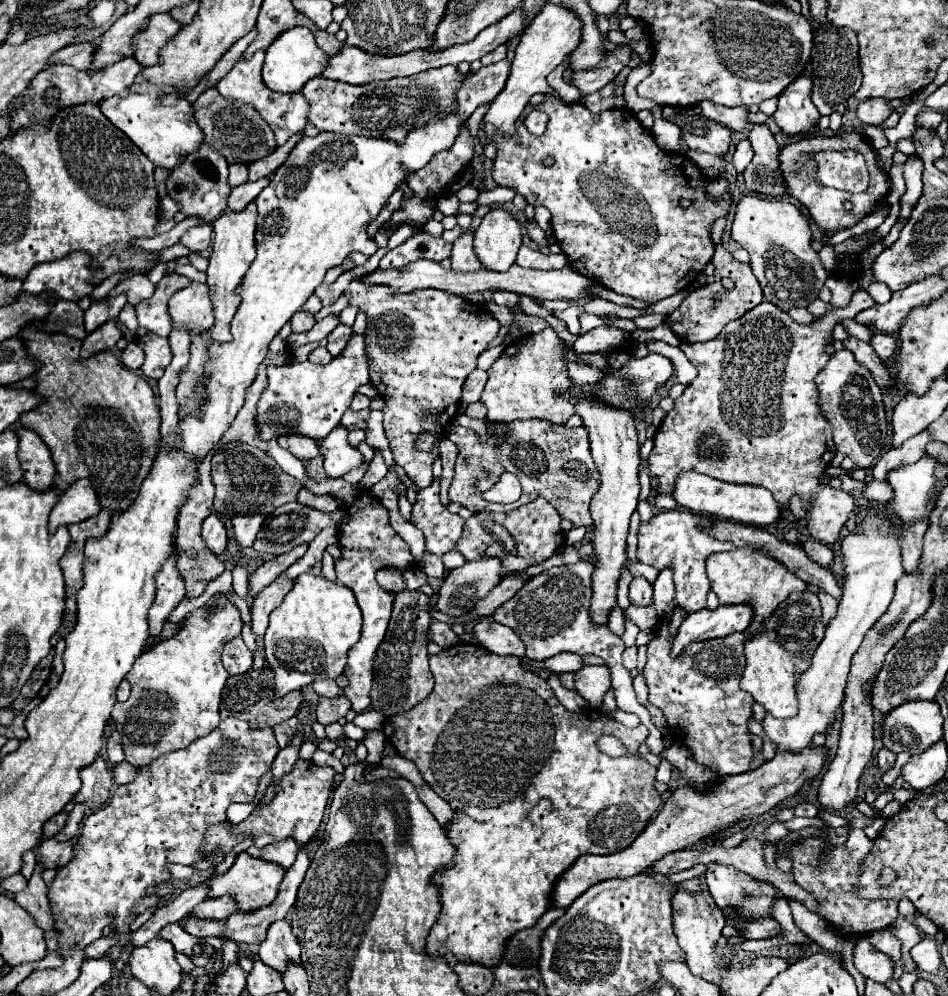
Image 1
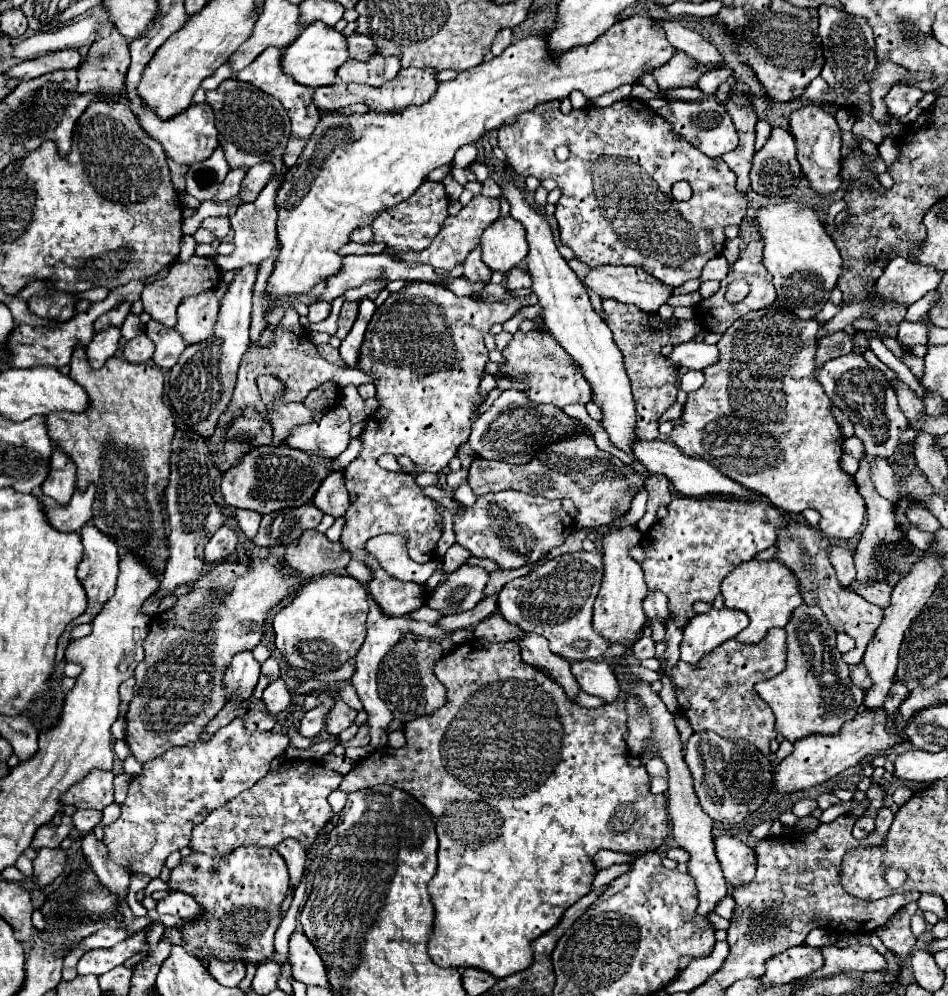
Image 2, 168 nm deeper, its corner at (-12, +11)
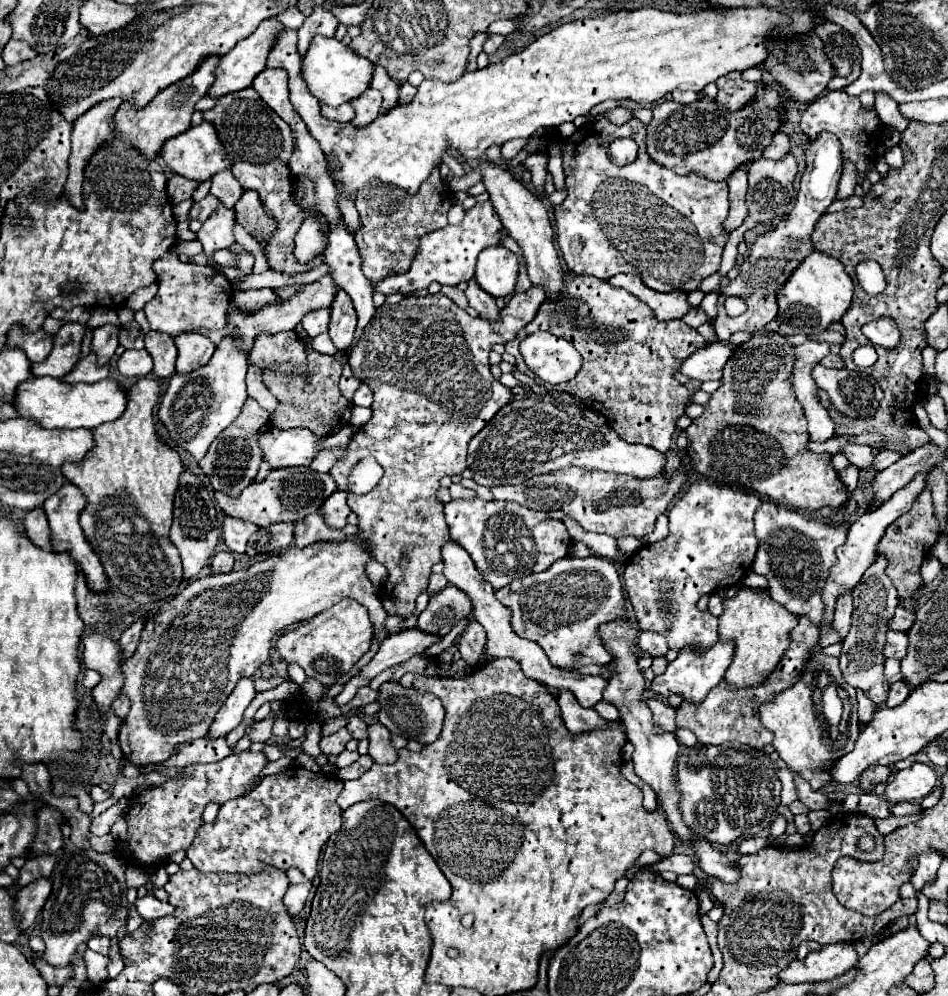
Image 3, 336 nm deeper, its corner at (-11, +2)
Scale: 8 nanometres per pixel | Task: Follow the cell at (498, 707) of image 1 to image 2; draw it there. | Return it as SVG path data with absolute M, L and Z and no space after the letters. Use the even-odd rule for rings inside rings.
M473 638L457 646L453 652L445 654L435 666L437 666L437 680L447 688L447 704L439 708L433 716L423 716L409 722L403 730L407 738L403 748L399 750L391 750L389 746L379 748L361 762L357 762L353 770L343 776L339 788L345 794L351 794L379 784L387 784L409 792L429 810L429 814L435 820L435 830L439 836L439 868L433 880L429 882L429 896L435 908L435 920L433 920L433 932L427 942L427 952L437 966L477 968L489 972L493 978L505 978L509 974L523 972L527 966L531 966L533 964L531 942L549 932L561 920L561 916L569 906L573 906L579 898L591 892L591 884L597 874L593 858L599 850L615 850L641 856L649 850L657 850L665 842L665 838L669 836L667 798L663 794L649 792L649 776L645 766L633 768L627 764L627 744L623 740L623 734L627 732L627 712L623 698L617 698L613 704L603 704L599 708L581 708L577 704L571 704L565 698L561 686L551 676L521 660L521 650L515 642L483 644Z

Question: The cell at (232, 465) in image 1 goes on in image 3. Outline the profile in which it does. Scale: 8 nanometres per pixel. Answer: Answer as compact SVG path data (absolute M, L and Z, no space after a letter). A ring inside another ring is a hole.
M284 467L284 469L272 469L268 477L260 483L250 483L240 497L228 497L218 493L218 503L220 507L230 515L238 517L242 521L250 521L258 527L266 527L272 523L296 523L304 519L310 513L316 513L320 505L326 501L336 491L336 481L332 479L330 473L318 473L312 471L310 467Z

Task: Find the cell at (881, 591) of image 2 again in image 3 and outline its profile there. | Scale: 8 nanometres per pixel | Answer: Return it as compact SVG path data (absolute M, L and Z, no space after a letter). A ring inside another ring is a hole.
M902 605L896 607L894 611L894 617L890 619L890 629L894 631L908 631L912 627L912 621L914 621L914 613L910 613L908 609L904 609Z

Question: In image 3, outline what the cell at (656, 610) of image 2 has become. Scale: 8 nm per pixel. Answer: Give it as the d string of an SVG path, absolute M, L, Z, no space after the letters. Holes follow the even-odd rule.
M640 631L638 645L642 651L650 653L652 657L666 655L666 651L668 651L668 643L666 643L664 633L656 633L656 631Z

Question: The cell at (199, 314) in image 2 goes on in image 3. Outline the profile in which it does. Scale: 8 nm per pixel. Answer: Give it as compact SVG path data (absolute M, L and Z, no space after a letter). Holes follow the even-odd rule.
M182 333L174 339L174 343L178 347L178 361L176 361L178 373L188 373L192 369L206 365L206 361L212 357L216 349L216 345L200 333Z

